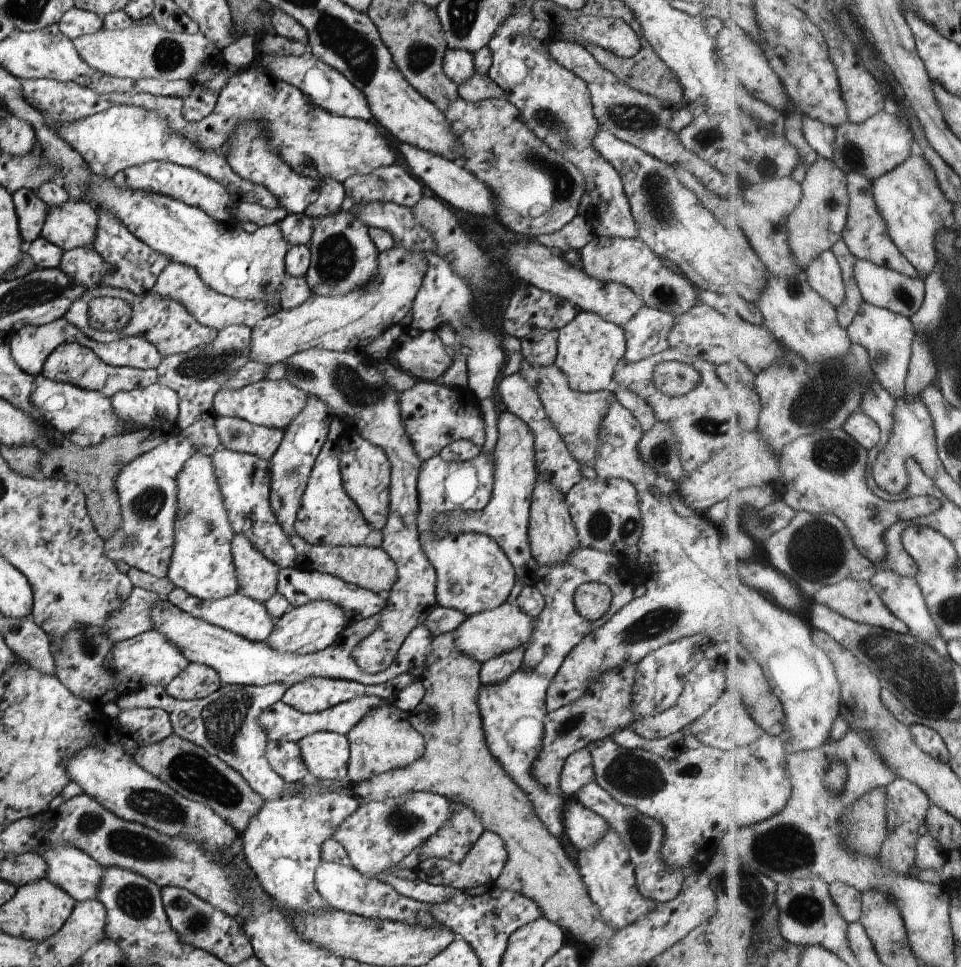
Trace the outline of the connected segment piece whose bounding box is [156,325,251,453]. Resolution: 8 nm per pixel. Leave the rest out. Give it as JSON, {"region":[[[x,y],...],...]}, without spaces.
{"region":[[[230,325],[217,331],[218,336],[203,349],[192,349],[187,353],[176,353],[162,358],[157,366],[157,382],[170,387],[179,396],[179,416],[176,425],[180,434],[194,446],[194,451],[212,452],[219,449],[219,438],[215,431],[218,418],[214,410],[215,394],[234,374],[238,366],[249,361],[248,351],[251,328],[246,325]]]}

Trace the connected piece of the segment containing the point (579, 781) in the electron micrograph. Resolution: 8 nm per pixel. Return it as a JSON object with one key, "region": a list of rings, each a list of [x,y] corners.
{"region":[[[587,747],[581,748],[565,758],[559,778],[560,792],[565,798],[576,797],[577,792],[594,778],[591,752]]]}

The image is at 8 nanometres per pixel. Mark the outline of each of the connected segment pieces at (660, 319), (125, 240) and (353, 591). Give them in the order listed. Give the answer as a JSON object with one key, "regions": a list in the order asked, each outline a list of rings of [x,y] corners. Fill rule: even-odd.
{"regions":[[[[642,305],[623,328],[626,350],[623,362],[635,363],[669,347],[668,333],[674,316],[670,311]]],[[[94,206],[97,212],[97,227],[93,240],[93,249],[109,264],[110,270],[100,286],[108,285],[132,291],[139,295],[150,292],[156,284],[158,275],[170,261],[156,252],[152,247],[144,244],[136,235],[133,235],[126,225],[112,211]]],[[[296,566],[279,570],[277,592],[291,604],[291,608],[301,607],[314,601],[330,601],[344,611],[347,619],[356,621],[378,615],[387,599],[387,594],[378,594],[360,588],[328,573],[309,571]]]]}

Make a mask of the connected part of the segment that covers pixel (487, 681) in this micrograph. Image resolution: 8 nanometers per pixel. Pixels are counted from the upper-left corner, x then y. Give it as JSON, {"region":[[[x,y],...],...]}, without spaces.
{"region":[[[518,645],[516,648],[503,652],[485,663],[481,663],[480,678],[484,685],[493,685],[506,680],[515,670],[518,670],[519,664],[523,661],[525,648]]]}

